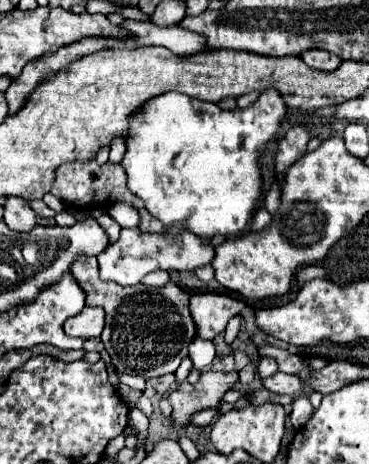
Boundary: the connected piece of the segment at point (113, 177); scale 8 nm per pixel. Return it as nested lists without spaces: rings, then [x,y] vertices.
[[[95,158],[91,160],[73,160],[73,162],[65,162],[57,168],[55,172],[55,184],[51,188],[51,194],[57,196],[61,202],[65,202],[67,206],[73,206],[73,208],[79,208],[79,210],[93,210],[95,204],[115,204],[115,202],[127,202],[131,206],[137,208],[141,220],[139,220],[139,230],[143,234],[163,234],[165,232],[165,226],[159,224],[157,218],[153,218],[143,202],[139,198],[135,198],[129,190],[127,190],[127,184],[125,184],[125,170],[121,164],[113,164],[113,162],[105,162],[105,164],[97,164]]]

